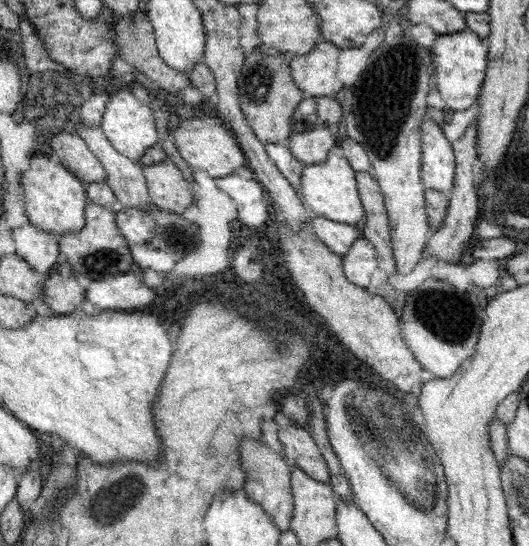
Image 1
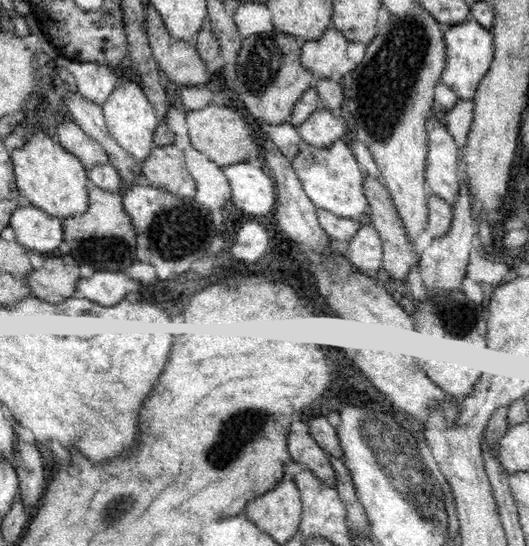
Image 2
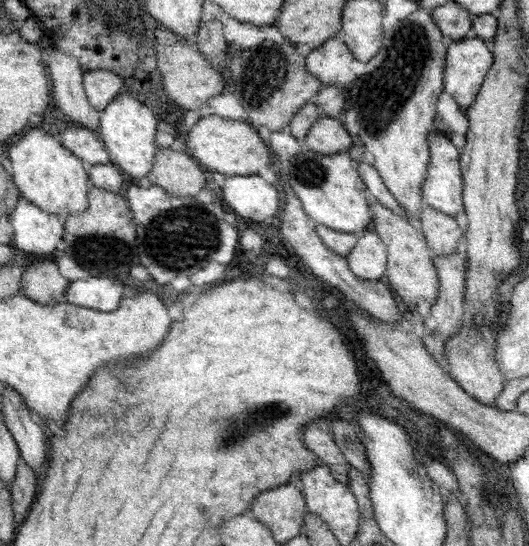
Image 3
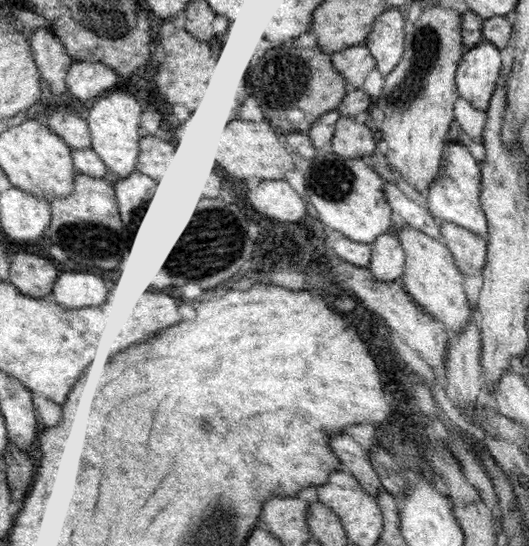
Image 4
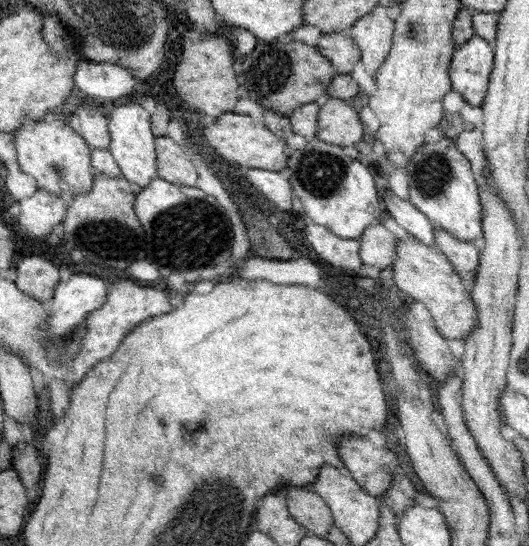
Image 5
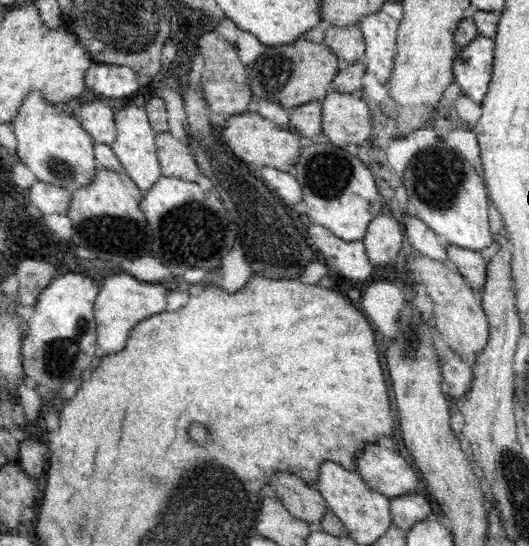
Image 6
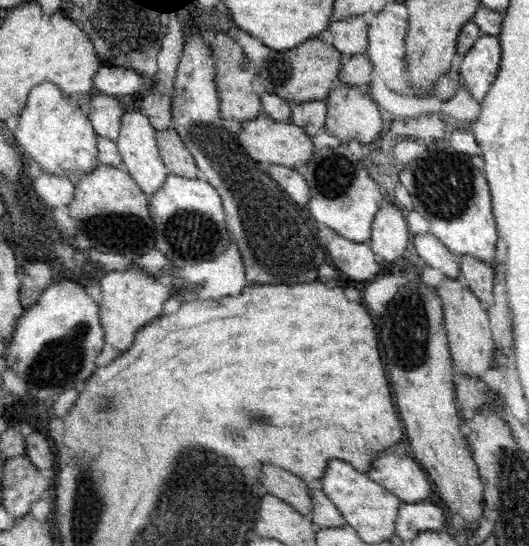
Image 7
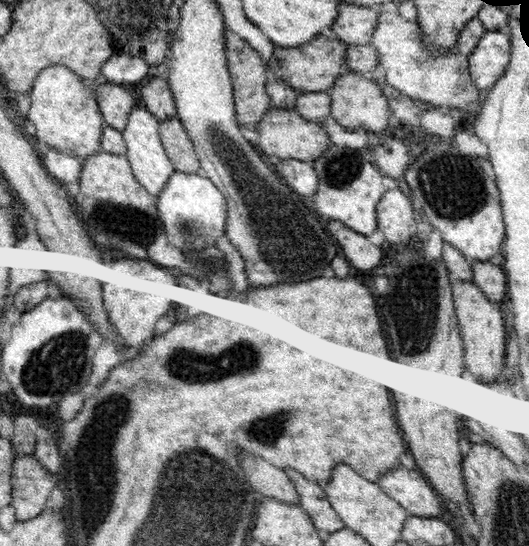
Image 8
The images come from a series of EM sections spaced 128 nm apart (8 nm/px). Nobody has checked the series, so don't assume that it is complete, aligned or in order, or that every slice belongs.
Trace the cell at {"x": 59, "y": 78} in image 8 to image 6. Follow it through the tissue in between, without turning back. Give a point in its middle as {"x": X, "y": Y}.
{"x": 60, "y": 151}

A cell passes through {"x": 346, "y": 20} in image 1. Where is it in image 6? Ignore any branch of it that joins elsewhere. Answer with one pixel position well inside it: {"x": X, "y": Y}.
{"x": 380, "y": 31}

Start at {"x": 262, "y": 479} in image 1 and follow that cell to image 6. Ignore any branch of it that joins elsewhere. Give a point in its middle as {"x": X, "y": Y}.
{"x": 275, "y": 523}

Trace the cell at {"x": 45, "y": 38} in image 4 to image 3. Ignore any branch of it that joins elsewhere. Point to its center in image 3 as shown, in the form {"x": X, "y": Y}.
{"x": 67, "y": 77}

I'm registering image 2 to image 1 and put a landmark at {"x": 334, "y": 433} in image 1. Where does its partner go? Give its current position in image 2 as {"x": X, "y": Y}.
{"x": 333, "y": 440}

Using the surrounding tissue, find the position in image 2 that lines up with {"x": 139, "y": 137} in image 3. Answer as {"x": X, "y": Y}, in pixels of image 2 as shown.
{"x": 140, "y": 126}

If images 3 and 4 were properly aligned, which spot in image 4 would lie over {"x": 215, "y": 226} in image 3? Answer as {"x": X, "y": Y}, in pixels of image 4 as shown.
{"x": 233, "y": 234}

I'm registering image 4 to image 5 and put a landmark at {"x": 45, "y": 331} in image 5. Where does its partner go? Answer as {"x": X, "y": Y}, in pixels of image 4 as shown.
{"x": 42, "y": 330}

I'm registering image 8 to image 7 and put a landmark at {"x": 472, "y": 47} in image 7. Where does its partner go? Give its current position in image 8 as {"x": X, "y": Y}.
{"x": 473, "y": 44}

